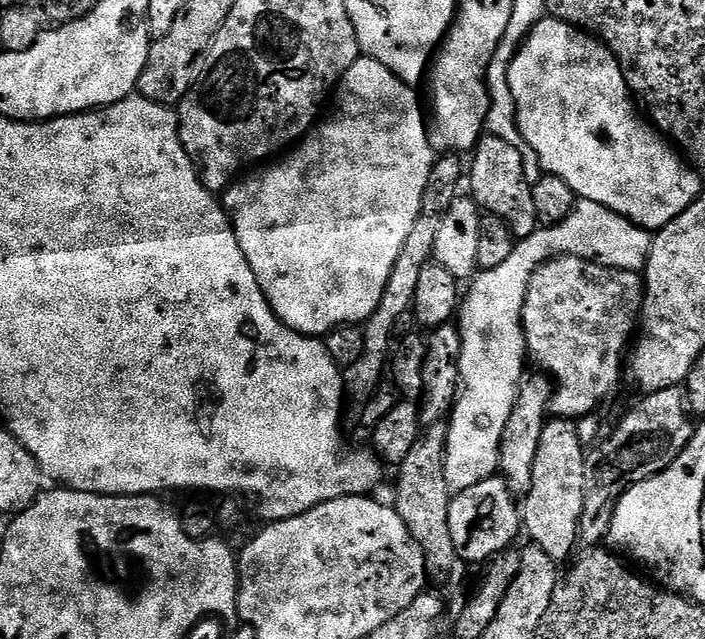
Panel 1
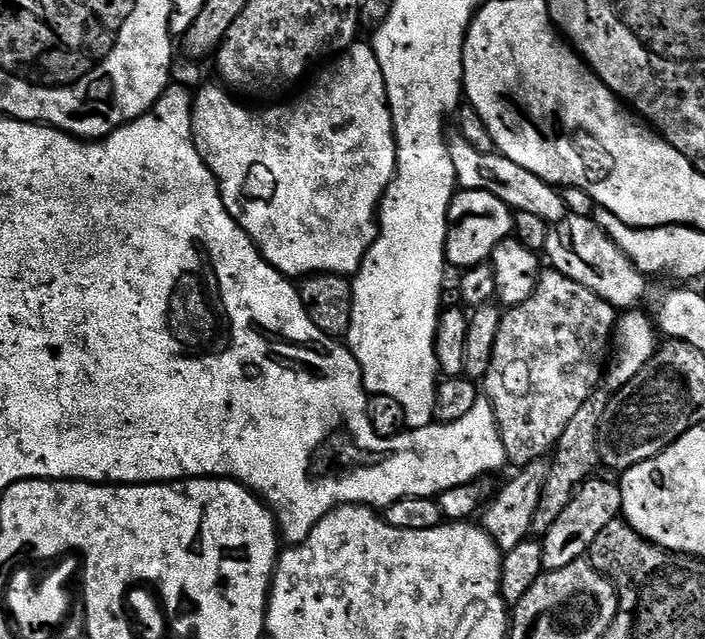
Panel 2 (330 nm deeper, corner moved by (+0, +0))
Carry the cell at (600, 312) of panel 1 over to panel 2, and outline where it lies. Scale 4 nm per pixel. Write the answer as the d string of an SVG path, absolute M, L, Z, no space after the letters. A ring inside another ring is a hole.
M555 270L541 271L538 286L530 298L522 306L509 308L501 315L498 342L494 342L494 358L482 381L482 392L492 404L509 465L523 466L545 459L555 449L562 430L566 430L582 402L601 387L617 319L617 309L610 302Z

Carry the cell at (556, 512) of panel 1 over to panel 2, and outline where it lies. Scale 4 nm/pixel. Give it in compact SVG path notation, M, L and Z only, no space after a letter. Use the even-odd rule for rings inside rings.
M589 478L579 485L572 500L562 514L558 514L558 522L550 526L548 533L542 537L542 562L547 570L562 570L562 566L570 566L570 562L587 557L588 547L598 538L598 534L610 521L621 515L619 483L608 480Z

